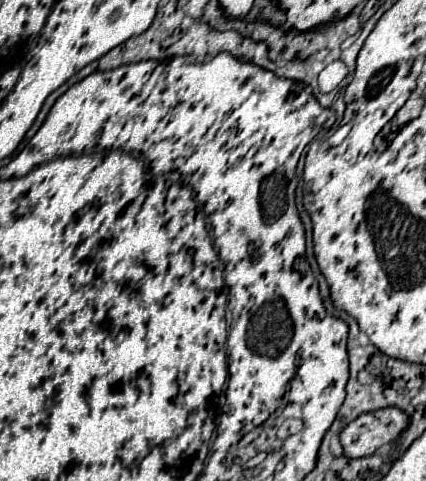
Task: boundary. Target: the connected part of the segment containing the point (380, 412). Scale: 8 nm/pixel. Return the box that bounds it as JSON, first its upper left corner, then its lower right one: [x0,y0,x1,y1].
[341,407,409,457]

